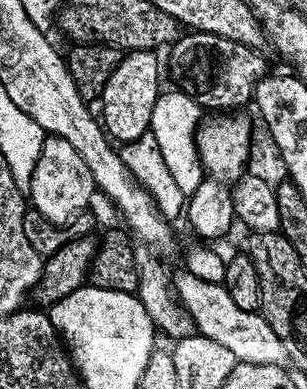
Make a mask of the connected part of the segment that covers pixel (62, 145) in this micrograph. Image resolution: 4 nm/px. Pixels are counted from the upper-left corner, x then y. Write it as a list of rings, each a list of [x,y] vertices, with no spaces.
[[[54,136],[44,137],[41,156],[37,156],[37,168],[33,168],[33,180],[29,191],[30,205],[45,220],[56,224],[66,224],[71,219],[88,209],[87,201],[97,187],[89,168],[85,168],[85,160],[77,156],[77,148],[69,144],[69,140],[61,140]]]

